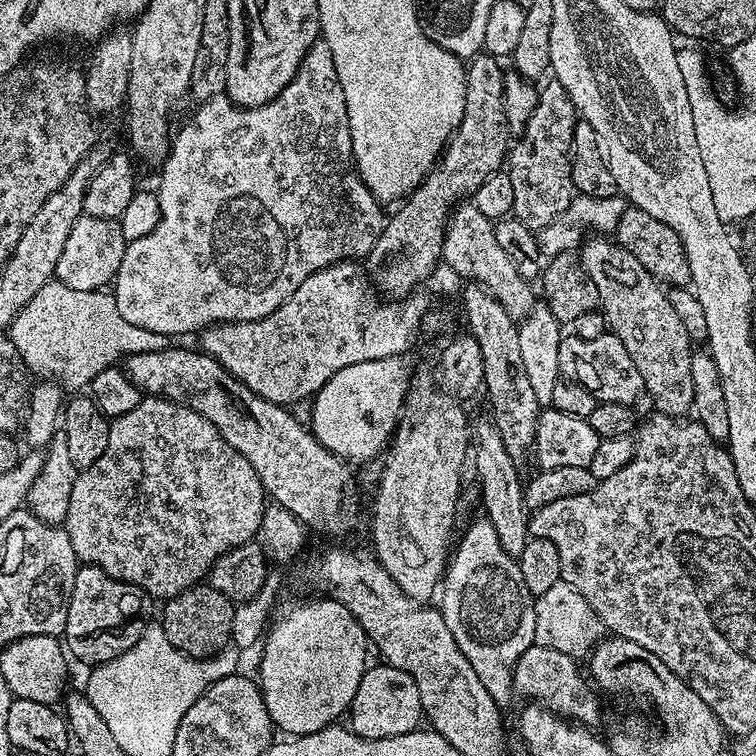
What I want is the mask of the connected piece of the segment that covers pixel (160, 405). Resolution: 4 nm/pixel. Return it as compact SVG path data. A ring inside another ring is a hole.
M149 395L127 416L118 416L111 421L108 429L108 451L98 462L79 473L74 482L74 490L70 498L70 510L66 527L70 534L70 542L74 546L76 559L81 565L98 565L111 576L130 584L145 588L151 597L164 596L171 598L182 594L182 590L193 588L201 583L214 567L220 556L232 548L246 544L259 533L266 507L266 493L254 466L234 447L226 442L219 429L202 414L188 407L186 403L176 403L162 396Z

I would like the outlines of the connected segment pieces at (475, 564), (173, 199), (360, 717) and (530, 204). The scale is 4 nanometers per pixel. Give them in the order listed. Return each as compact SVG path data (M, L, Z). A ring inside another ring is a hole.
M487 518L476 520L464 532L460 545L455 545L442 577L442 595L438 609L446 620L447 629L454 636L459 650L474 668L482 685L490 692L497 706L504 706L514 696L512 674L520 656L537 643L536 638L536 597L530 594L522 578L519 559L511 557L503 549L495 526Z
M318 50L318 52L310 54L310 66L316 68L318 72L314 72L314 74L304 72L300 76L298 84L290 83L284 87L288 96L294 96L294 102L292 102L294 110L282 110L279 99L282 98L282 94L275 96L270 101L270 106L263 104L257 108L241 108L240 105L232 103L227 95L218 95L203 101L192 121L181 130L177 138L175 135L170 146L170 153L162 166L164 174L160 178L160 188L158 188L160 221L154 230L150 231L150 234L127 245L122 264L118 267L114 279L114 295L118 314L122 314L122 318L126 318L126 322L130 322L130 326L142 326L142 330L154 330L154 334L175 338L175 336L182 335L183 332L199 333L212 325L260 320L266 315L270 315L272 308L278 310L294 294L298 286L316 271L330 267L332 264L355 261L360 258L358 256L364 256L367 252L371 253L375 249L378 238L384 232L385 205L376 199L375 194L366 186L366 182L356 170L356 160L352 156L352 135L346 110L346 98L342 94L342 82L338 82L334 54L330 53L329 56L326 56L324 50ZM172 250L186 250L186 272L196 272L198 282L188 284L188 282L176 282L172 278L172 272L174 272L172 260L170 260Z
M384 662L366 668L359 683L355 698L352 699L349 718L351 731L364 740L397 737L417 731L424 720L424 707L420 692L412 676L405 671Z
M554 78L549 79L549 84L540 90L536 97L536 105L530 114L528 123L523 125L524 144L528 152L509 151L506 161L506 171L510 182L514 182L514 206L511 215L517 216L528 228L544 228L548 230L557 223L556 220L567 213L568 207L574 199L572 187L572 139L576 133L578 113L570 94Z

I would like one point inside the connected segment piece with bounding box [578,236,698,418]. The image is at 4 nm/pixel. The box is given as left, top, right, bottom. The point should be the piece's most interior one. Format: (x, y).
(636, 310)

